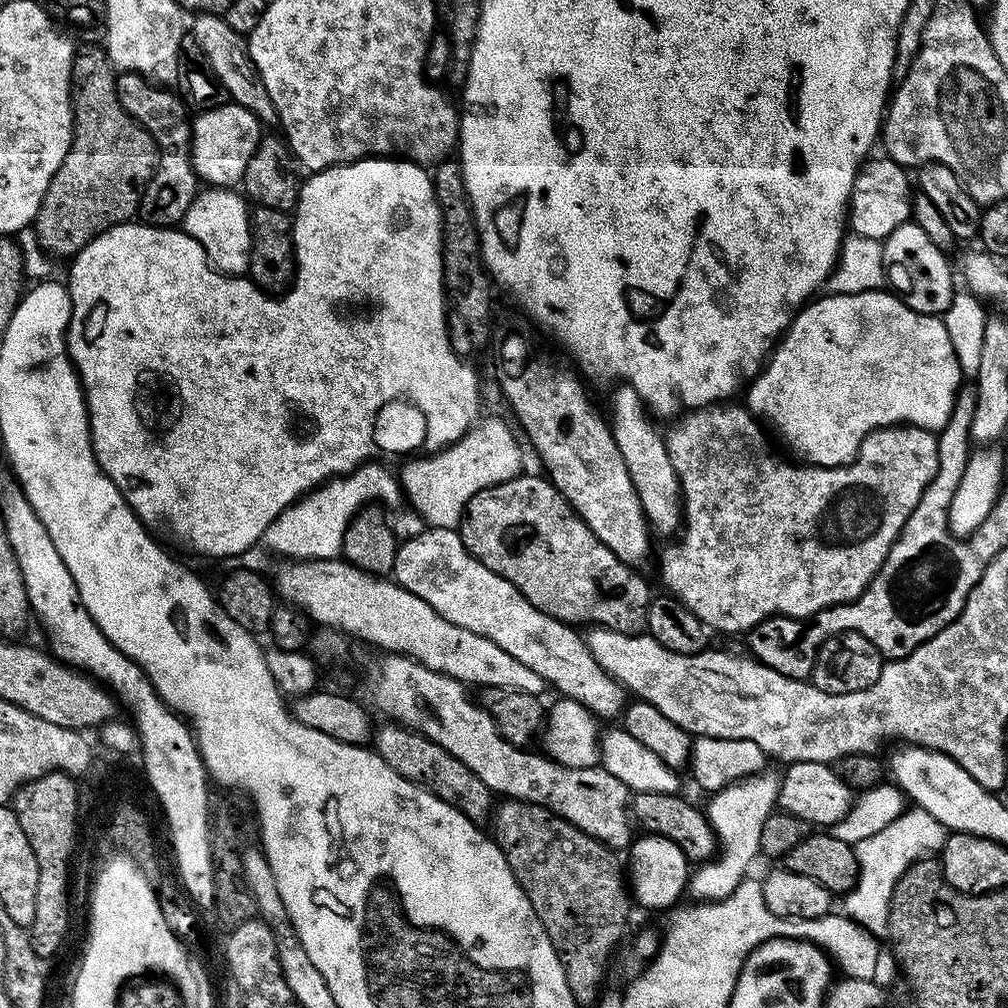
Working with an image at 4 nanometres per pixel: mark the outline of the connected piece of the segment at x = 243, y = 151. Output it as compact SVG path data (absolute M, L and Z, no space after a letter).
M231 102L203 109L197 116L200 117L192 120L192 165L197 177L205 185L217 188L239 185L262 135L259 118L241 104Z

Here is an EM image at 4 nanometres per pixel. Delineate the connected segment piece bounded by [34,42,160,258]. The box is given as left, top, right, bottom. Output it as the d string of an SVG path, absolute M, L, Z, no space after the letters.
M84 42L76 49L72 63L72 145L58 166L58 174L50 182L42 198L42 206L34 221L34 238L49 257L77 256L98 234L116 224L127 224L139 213L140 199L150 182L160 157L154 138L118 102L117 69L113 68L108 49L96 42Z

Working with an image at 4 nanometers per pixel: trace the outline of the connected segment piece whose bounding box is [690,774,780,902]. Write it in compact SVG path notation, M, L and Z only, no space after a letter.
M758 774L747 780L738 780L734 784L727 784L720 791L711 793L712 800L706 807L708 821L716 831L718 855L699 865L700 868L691 873L690 892L696 895L700 902L711 902L728 896L741 887L740 879L748 868L748 863L760 852L762 838L762 822L777 807L780 780L769 774Z

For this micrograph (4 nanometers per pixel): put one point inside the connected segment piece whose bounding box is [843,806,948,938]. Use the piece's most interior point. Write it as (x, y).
(883, 857)

